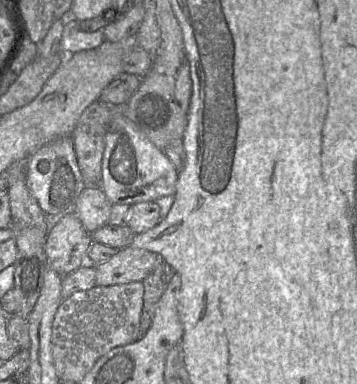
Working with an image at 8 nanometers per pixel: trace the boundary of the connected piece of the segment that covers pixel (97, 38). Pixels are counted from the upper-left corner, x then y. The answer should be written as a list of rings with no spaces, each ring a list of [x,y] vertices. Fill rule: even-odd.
[[[64,18],[64,29],[60,41],[60,51],[64,54],[74,54],[100,46],[104,41],[103,30],[85,32],[80,30],[75,19]]]

